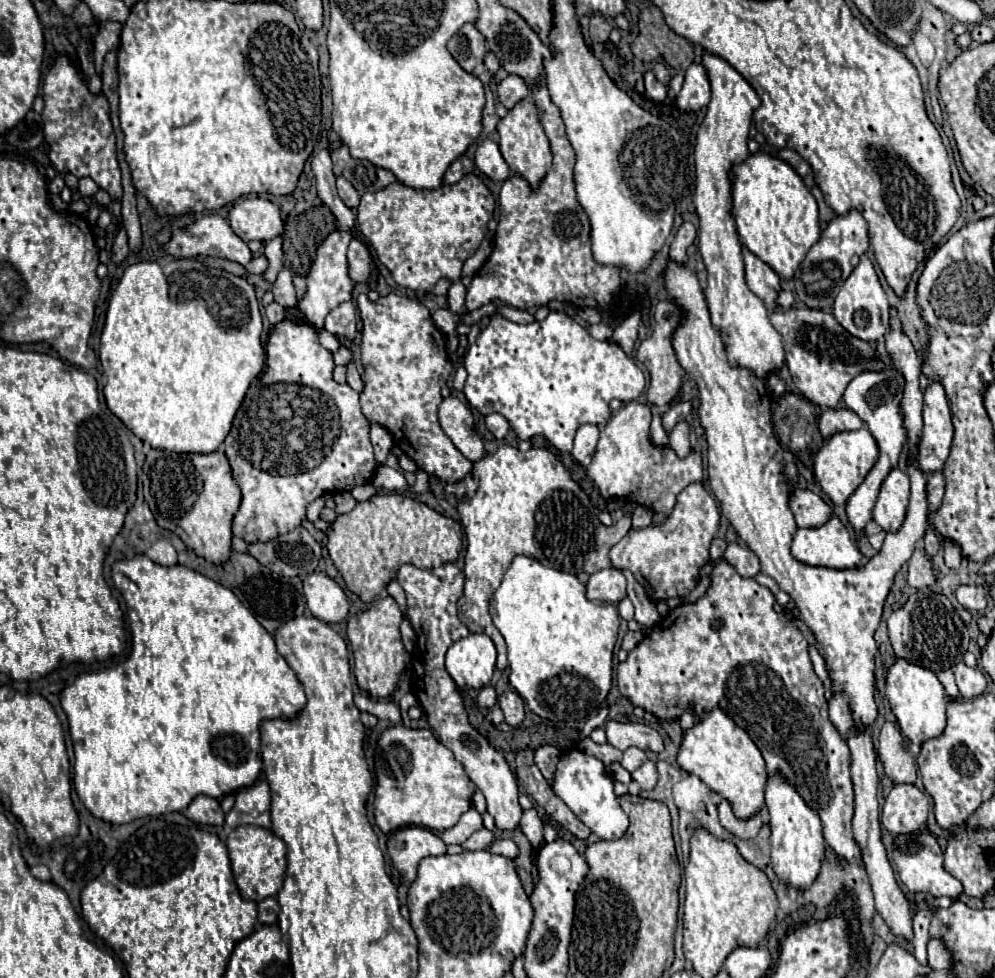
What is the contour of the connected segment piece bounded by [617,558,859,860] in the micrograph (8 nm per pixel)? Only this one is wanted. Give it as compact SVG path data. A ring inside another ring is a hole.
M723 558L717 560L713 564L713 570L709 574L711 578L711 584L709 588L705 590L705 594L697 600L697 602L685 602L685 604L679 604L677 608L669 610L667 616L663 616L653 628L651 632L645 636L645 640L641 644L637 644L637 648L633 648L627 656L625 662L621 662L619 666L619 672L617 672L617 682L619 682L619 690L621 694L633 704L633 706L641 706L645 712L651 712L653 716L657 716L659 720L677 720L689 706L693 706L693 716L699 718L699 708L703 710L711 710L715 708L715 704L739 726L743 728L749 738L757 744L757 748L761 750L765 762L767 762L767 772L769 776L775 776L775 774L781 774L797 792L799 796L805 800L805 804L815 810L823 822L823 836L827 840L827 844L835 850L837 856L845 858L845 860L853 860L853 858L859 858L859 848L855 848L855 840L851 836L851 820L853 820L853 784L851 784L851 754L849 754L849 746L845 744L845 740L835 732L833 724L829 722L827 718L827 700L825 700L825 686L823 682L817 678L817 674L813 672L813 664L809 660L809 652L807 652L807 638L809 638L809 628L799 620L791 620L785 616L785 612L775 612L775 598L773 594L765 588L765 586L759 586L755 582L755 578L743 578L735 572L735 568L725 562ZM715 620L721 620L721 628L713 628L713 622Z

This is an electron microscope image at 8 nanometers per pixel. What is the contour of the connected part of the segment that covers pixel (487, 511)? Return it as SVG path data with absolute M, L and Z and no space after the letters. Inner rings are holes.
M501 446L495 454L489 454L473 464L473 470L459 482L451 486L453 494L457 496L459 504L459 516L461 524L465 528L467 536L467 554L465 554L465 596L459 598L459 620L469 628L469 632L481 632L487 634L497 648L497 668L507 668L507 646L501 636L501 632L491 622L489 614L489 600L495 594L495 590L501 584L503 574L507 572L511 560L519 554L533 556L543 566L563 570L569 574L593 574L597 570L603 570L611 566L609 560L609 548L617 544L631 528L629 516L623 516L617 524L605 526L599 522L597 512L593 514L593 506L587 498L587 494L579 488L579 484L573 482L565 466L545 448L531 448L527 452L521 452L513 446Z

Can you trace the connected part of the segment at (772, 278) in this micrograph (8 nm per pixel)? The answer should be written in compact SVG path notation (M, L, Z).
M743 246L743 262L745 262L745 280L747 286L765 302L769 310L775 308L775 296L779 292L779 276L755 254L751 254Z

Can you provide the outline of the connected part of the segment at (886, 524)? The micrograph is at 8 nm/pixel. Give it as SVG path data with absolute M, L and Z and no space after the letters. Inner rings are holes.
M893 468L885 478L877 504L873 508L873 520L885 532L897 532L905 520L909 504L909 476L899 468Z

